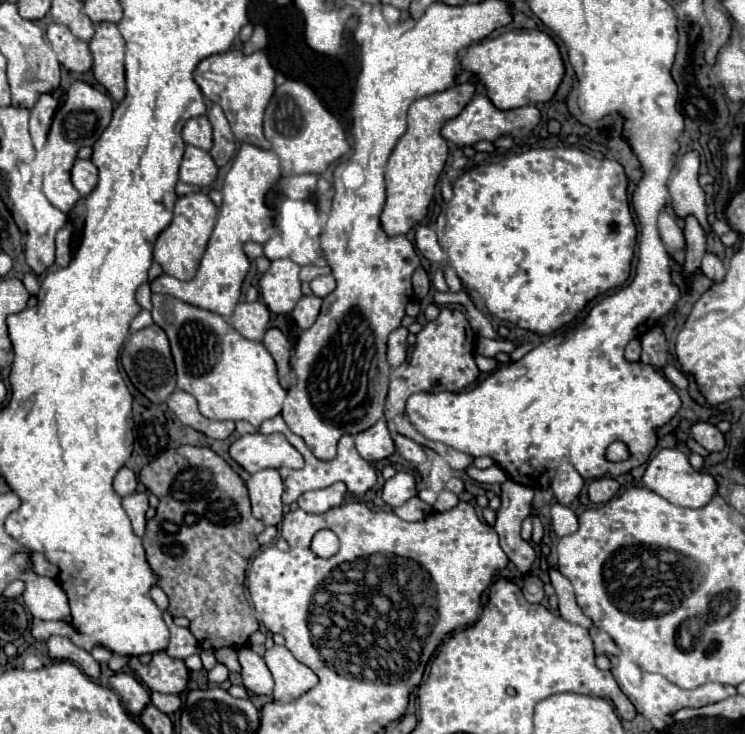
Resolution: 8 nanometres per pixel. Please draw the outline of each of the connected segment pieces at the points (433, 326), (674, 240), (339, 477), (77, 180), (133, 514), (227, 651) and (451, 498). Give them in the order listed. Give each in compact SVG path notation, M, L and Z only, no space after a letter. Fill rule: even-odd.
M441 308L437 320L427 322L427 326L417 334L417 344L405 364L391 370L391 386L385 402L385 420L391 432L407 434L415 442L429 446L429 442L405 420L405 402L413 392L443 392L443 390L463 390L479 378L479 368L475 364L475 334L469 320L453 308Z
M665 212L659 214L659 232L661 232L661 238L663 238L665 246L671 252L677 252L677 250L685 248L683 230L681 230L681 226L677 224L677 220L671 214L665 214Z
M275 416L275 418L265 420L265 422L261 424L259 432L261 432L261 434L273 434L273 432L285 434L287 440L289 440L289 442L303 454L303 458L305 458L305 466L303 466L301 470L291 470L291 468L281 468L281 470L279 470L279 472L281 472L281 478L283 478L283 482L285 482L285 492L283 492L283 504L285 504L285 506L293 504L303 492L317 490L317 488L327 488L327 486L331 486L331 484L335 484L335 482L345 482L345 484L347 484L347 490L353 492L353 494L365 494L365 492L371 490L373 484L377 482L377 472L375 472L375 468L373 468L367 460L363 460L363 458L359 456L359 452L357 452L357 448L355 447L355 438L353 438L351 434L345 434L345 436L339 440L339 454L337 454L333 460L325 460L325 462L323 462L323 460L315 458L313 452L307 448L307 444L305 444L297 434L293 434L293 432L287 428L287 424L285 424L285 420L283 420L281 416Z
M77 160L71 170L71 180L73 180L73 186L81 192L81 196L87 196L97 186L99 172L91 160Z
M135 492L135 494L129 494L127 498L123 498L125 502L125 510L127 510L127 514L129 514L129 518L131 518L131 522L133 522L133 532L137 534L137 536L143 536L143 532L145 532L145 512L147 512L147 508L149 508L149 502L147 502L147 494L139 494L139 492Z
M219 648L219 650L215 650L215 658L217 658L217 662L225 664L231 672L241 670L241 664L237 660L237 650L235 648Z
M443 490L433 508L435 508L435 512L443 512L443 510L451 510L457 502L459 502L459 498L451 490Z

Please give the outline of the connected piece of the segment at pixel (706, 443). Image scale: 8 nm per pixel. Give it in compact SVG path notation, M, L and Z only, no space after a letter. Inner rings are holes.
M695 422L691 432L693 432L695 442L699 442L709 452L719 452L725 446L723 434L713 424L709 424L709 422Z

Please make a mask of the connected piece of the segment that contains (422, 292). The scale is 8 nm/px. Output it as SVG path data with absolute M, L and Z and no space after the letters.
M423 268L415 270L415 274L413 274L413 292L415 292L415 296L425 298L427 292L429 292L429 286L431 286L431 282L427 278L427 272Z

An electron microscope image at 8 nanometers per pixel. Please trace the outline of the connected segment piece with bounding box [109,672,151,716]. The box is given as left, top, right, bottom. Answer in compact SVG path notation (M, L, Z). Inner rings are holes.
M115 672L109 678L109 686L119 694L123 706L127 706L127 710L135 716L151 702L149 690L129 672Z

